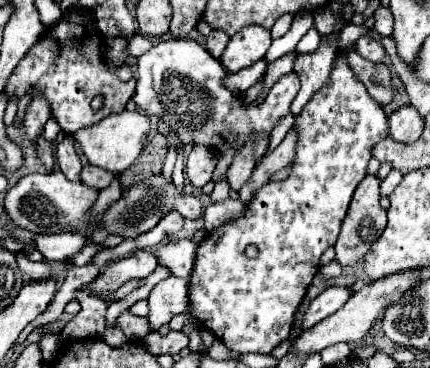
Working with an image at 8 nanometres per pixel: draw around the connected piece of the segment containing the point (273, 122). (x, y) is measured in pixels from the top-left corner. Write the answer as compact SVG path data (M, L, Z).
M167 40L167 42L157 42L149 52L137 58L137 90L135 90L135 104L147 112L149 116L157 116L165 122L165 126L179 138L181 146L207 146L219 154L225 154L227 148L233 148L235 154L245 148L247 142L255 140L257 136L269 136L275 126L279 124L281 118L285 118L291 112L291 102L295 100L299 92L299 76L295 72L281 76L269 94L261 102L251 102L247 104L243 96L233 94L225 86L227 70L219 58L213 58L205 46L201 46L195 40Z

